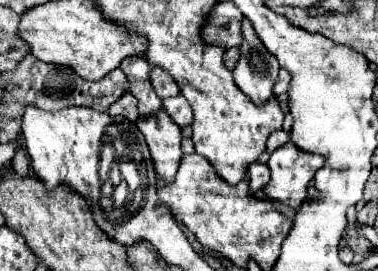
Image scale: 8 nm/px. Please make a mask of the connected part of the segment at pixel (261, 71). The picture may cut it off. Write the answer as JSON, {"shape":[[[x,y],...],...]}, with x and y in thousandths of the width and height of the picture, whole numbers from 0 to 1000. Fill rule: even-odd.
{"shape":[[[653,66],[638,74],[638,125],[643,125],[643,155],[632,162],[638,199],[616,251],[616,295],[632,317],[632,332],[648,354],[659,354],[669,384],[701,384],[722,354],[717,325],[733,295],[738,236],[728,207],[717,207],[706,177],[696,177]]]}

